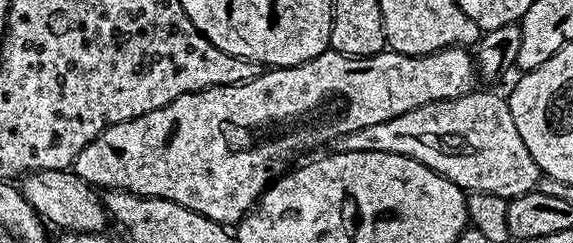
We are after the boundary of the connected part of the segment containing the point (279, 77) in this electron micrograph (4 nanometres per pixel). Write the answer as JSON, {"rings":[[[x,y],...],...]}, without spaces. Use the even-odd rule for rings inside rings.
{"rings":[[[461,46],[444,48],[426,56],[408,56],[392,50],[386,50],[374,56],[348,56],[330,50],[311,58],[307,62],[303,62],[299,66],[291,66],[290,68],[270,67],[268,70],[262,70],[258,76],[242,84],[211,86],[191,94],[179,94],[179,98],[167,102],[167,106],[159,106],[159,110],[151,110],[134,120],[119,122],[118,124],[112,124],[110,128],[105,128],[90,144],[83,146],[76,162],[73,163],[72,171],[98,190],[118,188],[136,196],[150,196],[151,198],[163,198],[167,202],[179,202],[179,206],[187,206],[187,210],[195,210],[195,214],[203,214],[203,218],[211,218],[217,224],[236,226],[244,220],[247,213],[252,210],[254,204],[265,193],[265,189],[273,183],[275,177],[282,171],[281,164],[287,163],[292,156],[297,156],[300,152],[309,152],[312,148],[324,149],[330,140],[339,138],[343,134],[351,134],[353,130],[363,130],[363,126],[375,126],[375,122],[387,122],[387,118],[399,118],[399,114],[407,114],[407,110],[427,106],[436,100],[459,98],[474,91],[475,85],[478,83],[475,60],[470,53],[468,56],[465,52],[468,51]]]}

